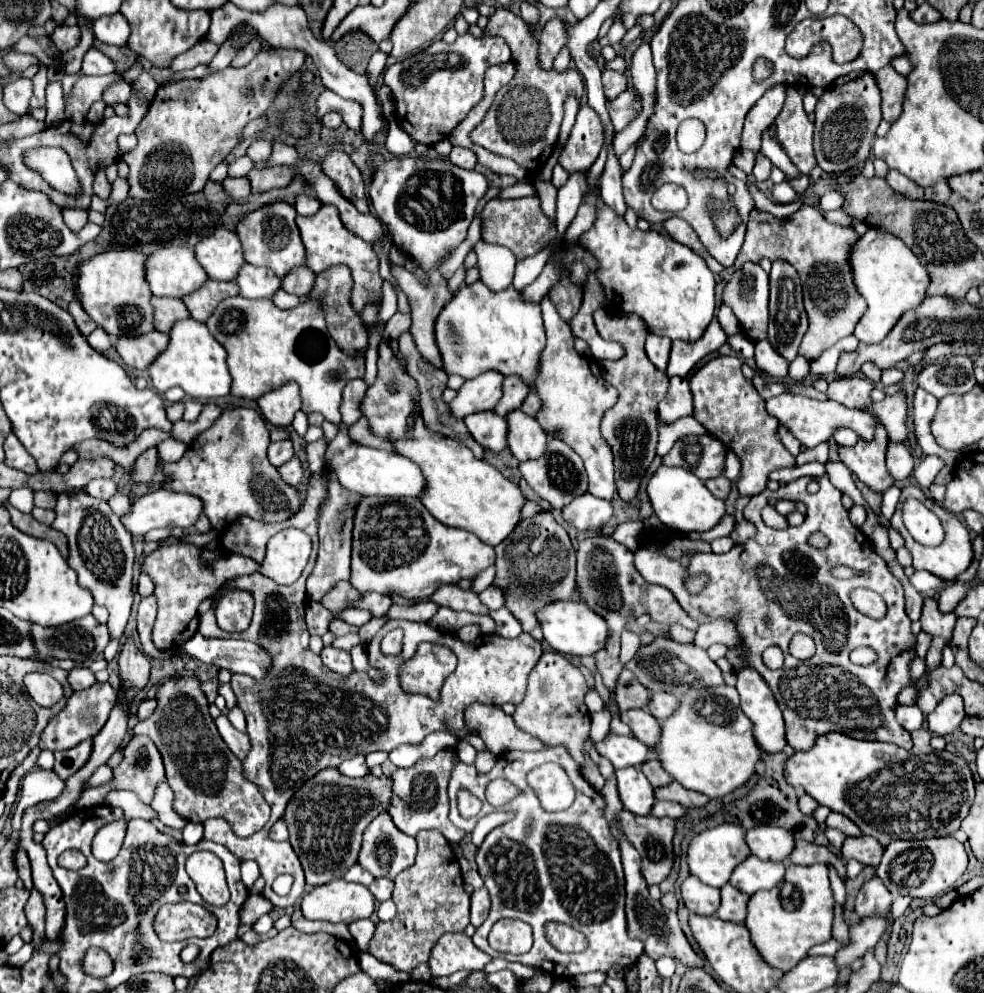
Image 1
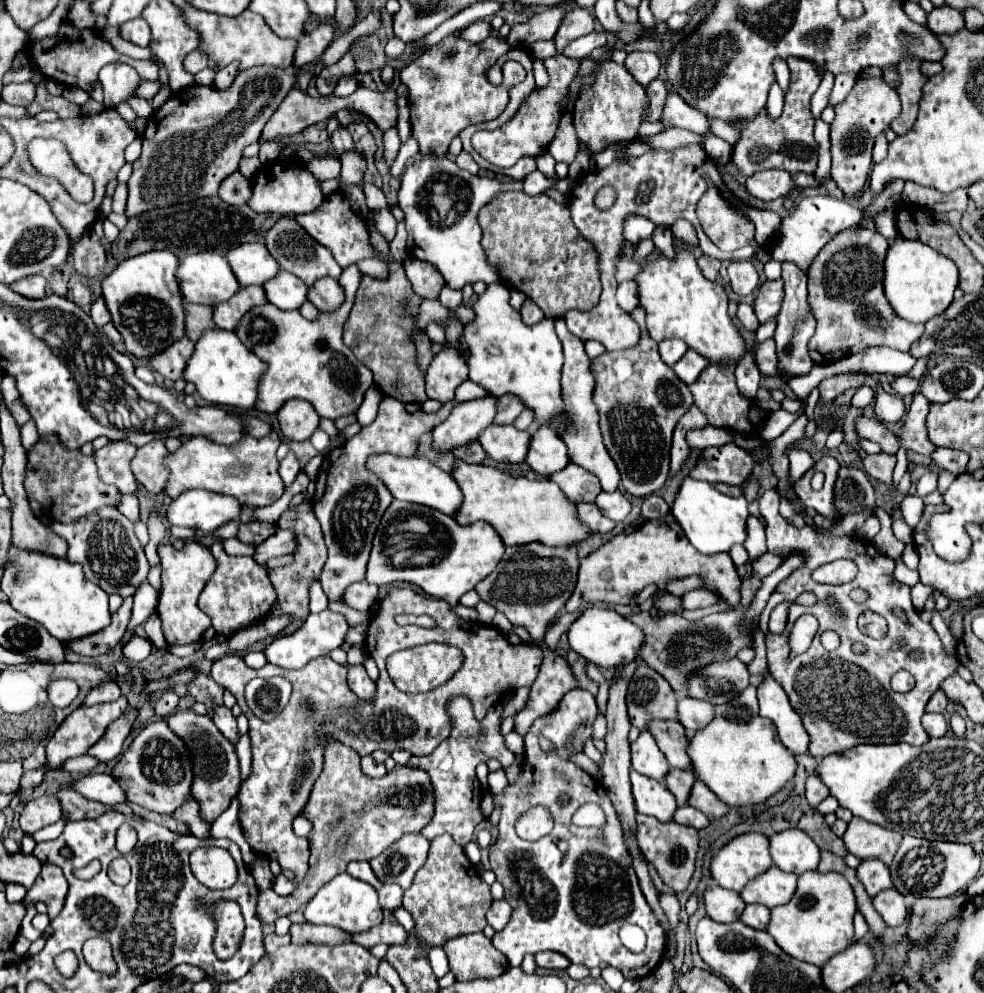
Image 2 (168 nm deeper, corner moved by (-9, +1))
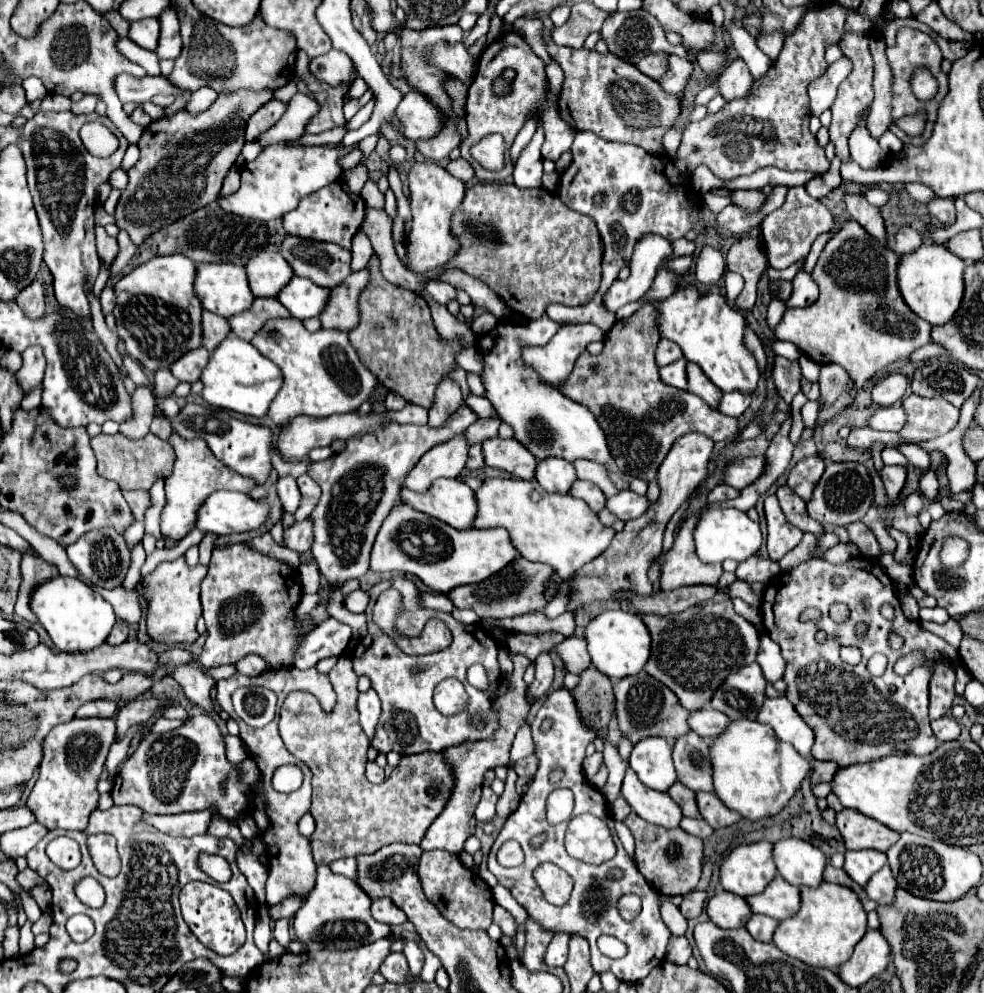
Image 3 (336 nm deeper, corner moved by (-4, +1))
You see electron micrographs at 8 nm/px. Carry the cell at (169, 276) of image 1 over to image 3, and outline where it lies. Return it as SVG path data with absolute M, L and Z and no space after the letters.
M198 264L198 278L196 278L196 294L202 300L202 306L218 316L230 318L236 314L246 312L256 296L252 294L246 278L244 266L236 264Z

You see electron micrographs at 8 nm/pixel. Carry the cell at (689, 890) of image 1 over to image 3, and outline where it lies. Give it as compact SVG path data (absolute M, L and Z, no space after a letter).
M726 890L718 892L708 902L708 916L710 920L720 928L740 928L746 926L748 918L752 916L752 910L748 902L736 894L730 894Z

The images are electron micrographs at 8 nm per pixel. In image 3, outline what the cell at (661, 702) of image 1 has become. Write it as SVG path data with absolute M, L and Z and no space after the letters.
M704 708L704 710L692 712L688 718L688 724L704 740L712 742L714 738L718 738L726 730L726 726L730 724L730 718L726 714L720 714L714 708Z

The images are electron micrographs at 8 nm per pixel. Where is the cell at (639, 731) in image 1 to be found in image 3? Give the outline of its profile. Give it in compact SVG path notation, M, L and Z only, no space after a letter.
M688 732L674 744L674 764L678 780L694 792L712 792L710 744L696 732Z

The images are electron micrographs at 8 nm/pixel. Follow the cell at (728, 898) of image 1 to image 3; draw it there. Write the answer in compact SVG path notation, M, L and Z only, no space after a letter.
M754 914L750 920L748 920L748 932L752 934L752 938L760 940L760 942L772 942L772 936L778 928L778 922L774 918L768 918L768 916L762 916L762 914Z

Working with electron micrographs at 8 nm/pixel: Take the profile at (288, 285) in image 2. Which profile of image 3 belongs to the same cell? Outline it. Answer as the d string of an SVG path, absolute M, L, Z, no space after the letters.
M292 278L292 282L280 292L278 298L294 318L306 320L306 318L318 318L328 300L330 300L330 290L322 288L308 278Z

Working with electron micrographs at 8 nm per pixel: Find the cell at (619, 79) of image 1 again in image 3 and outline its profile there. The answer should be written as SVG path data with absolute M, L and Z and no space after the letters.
M548 42L548 52L552 58L558 60L558 64L564 70L564 84L558 96L558 110L564 122L572 126L574 130L590 130L596 136L610 140L610 142L624 142L624 144L634 144L644 148L648 154L654 156L666 156L662 148L662 138L664 132L670 130L678 116L680 116L680 106L682 106L682 92L678 94L668 94L660 86L658 80L652 80L644 76L634 64L624 62L622 58L616 58L614 54L598 54L596 50L572 50L564 46L556 46L554 42Z

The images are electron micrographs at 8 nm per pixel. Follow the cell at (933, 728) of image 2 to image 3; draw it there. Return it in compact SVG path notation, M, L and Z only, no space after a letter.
M950 716L932 720L932 730L934 730L934 734L936 734L936 738L940 742L958 740L958 736L960 736L960 724L954 718L950 718Z

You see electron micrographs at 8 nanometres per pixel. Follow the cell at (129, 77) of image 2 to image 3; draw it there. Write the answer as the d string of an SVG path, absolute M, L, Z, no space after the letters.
M120 74L120 78L116 78L116 92L122 104L126 102L148 102L152 96L156 94L172 94L172 96L180 96L182 90L172 86L168 82L168 78L164 76L144 76L144 78L132 78L130 74Z

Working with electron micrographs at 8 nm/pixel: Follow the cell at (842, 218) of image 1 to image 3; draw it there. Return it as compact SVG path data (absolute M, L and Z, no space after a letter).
M907 183L905 190L912 198L925 205L936 197L936 194L929 187L920 183Z

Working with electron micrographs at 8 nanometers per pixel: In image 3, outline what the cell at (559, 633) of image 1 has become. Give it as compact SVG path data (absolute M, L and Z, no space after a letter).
M608 610L596 616L586 628L586 640L588 640L588 652L592 658L592 664L602 674L608 674L614 680L642 672L652 650L650 648L652 638L648 636L648 628L642 622L642 618L638 614L624 612L624 610Z

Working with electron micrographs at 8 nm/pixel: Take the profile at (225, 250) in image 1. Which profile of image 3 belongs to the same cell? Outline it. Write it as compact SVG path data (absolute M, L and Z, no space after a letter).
M264 252L264 254L256 254L256 258L248 262L246 274L252 292L256 292L258 298L276 298L280 290L292 280L294 270L282 258L282 254Z

